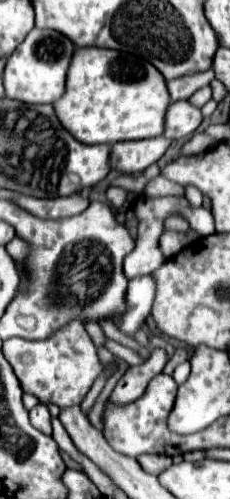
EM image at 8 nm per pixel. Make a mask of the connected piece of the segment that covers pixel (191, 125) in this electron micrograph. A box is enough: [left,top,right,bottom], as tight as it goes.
[164,101,204,139]

